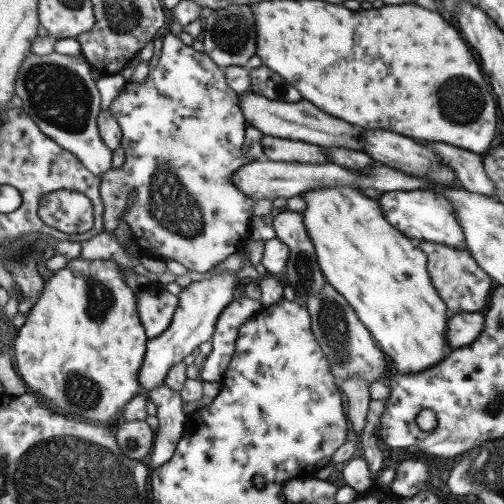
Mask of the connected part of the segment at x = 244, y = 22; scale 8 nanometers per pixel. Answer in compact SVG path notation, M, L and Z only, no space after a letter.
M228 6L228 8L210 9L202 16L204 32L201 37L205 44L205 52L224 70L229 66L248 66L258 54L258 30L256 18L250 6Z

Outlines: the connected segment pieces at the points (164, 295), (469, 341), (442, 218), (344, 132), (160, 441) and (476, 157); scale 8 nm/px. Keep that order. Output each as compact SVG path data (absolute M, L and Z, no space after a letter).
M146 289L138 293L140 296L140 312L143 323L151 339L159 338L169 328L175 319L180 306L179 295L166 290L152 294Z
M460 312L448 318L448 343L454 350L472 345L482 334L485 315L480 312Z
M428 188L411 192L384 192L378 198L377 204L382 209L382 212L384 212L386 220L413 242L428 241L440 244L444 243L444 245L456 249L468 249L466 248L466 242L464 242L462 226L460 226L460 222L456 218L456 212L454 212L454 209L452 209L446 198L443 198L440 194L436 194L435 189Z
M247 93L241 95L243 98L244 115L249 120L249 124L262 130L267 136L286 138L290 140L302 140L304 142L324 146L346 146L346 148L358 148L358 128L352 124L338 120L334 116L328 116L326 112L318 110L314 104L308 100L302 102L281 102L280 100L271 100L260 94Z
M167 382L156 387L150 399L157 405L159 428L155 447L148 461L152 462L152 468L158 468L174 459L184 438L189 419L189 414L184 412L184 404L188 402L182 392L176 391Z
M432 142L430 148L448 164L448 167L452 166L457 173L459 186L468 189L469 192L495 198L496 186L488 178L480 154L464 148L456 148L456 146L444 144L444 142Z

